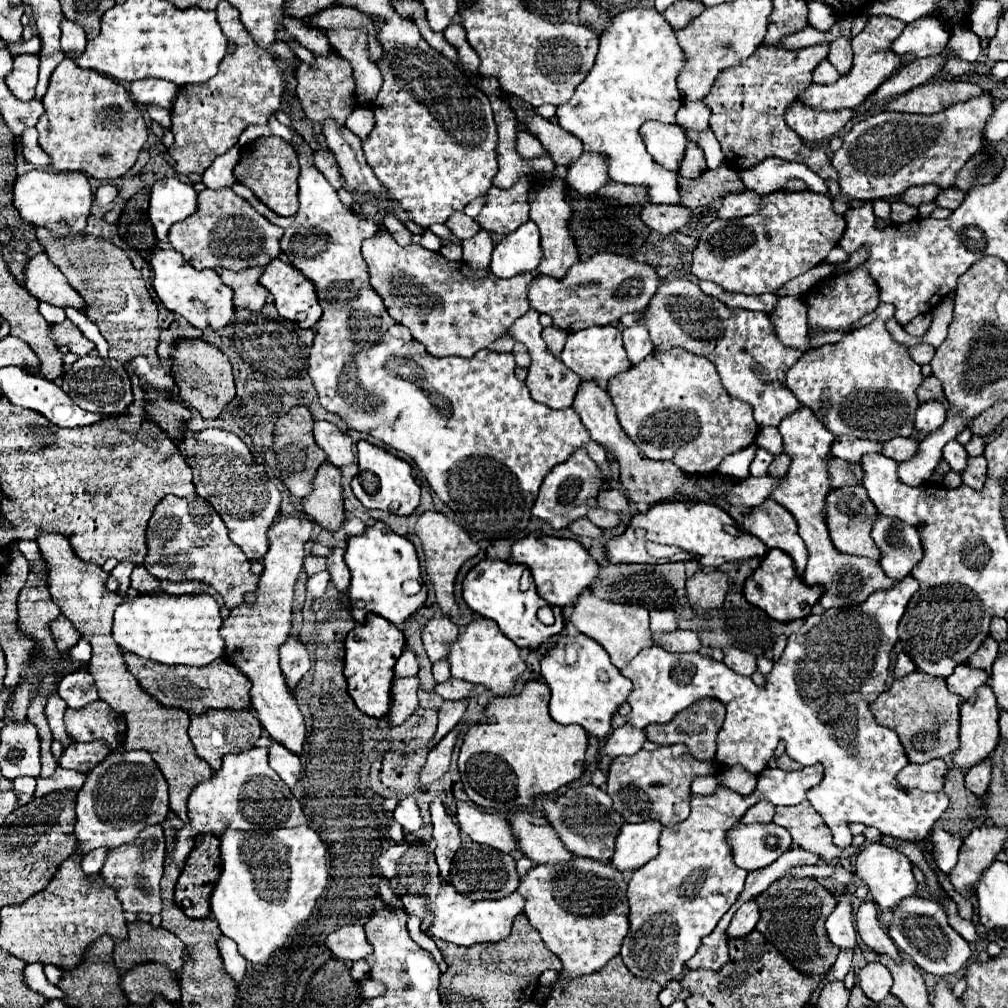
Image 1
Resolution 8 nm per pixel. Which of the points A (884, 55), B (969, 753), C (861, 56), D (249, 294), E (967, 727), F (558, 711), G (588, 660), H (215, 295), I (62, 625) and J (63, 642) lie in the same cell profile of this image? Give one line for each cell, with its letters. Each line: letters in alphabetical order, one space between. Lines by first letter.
A C
B E
D
F G
H
I J

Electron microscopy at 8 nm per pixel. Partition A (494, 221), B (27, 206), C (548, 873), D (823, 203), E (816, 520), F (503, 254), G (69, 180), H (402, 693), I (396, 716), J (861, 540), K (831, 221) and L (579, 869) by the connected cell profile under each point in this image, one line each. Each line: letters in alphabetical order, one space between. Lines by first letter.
A
B G
C L
D K
E
F
H I
J

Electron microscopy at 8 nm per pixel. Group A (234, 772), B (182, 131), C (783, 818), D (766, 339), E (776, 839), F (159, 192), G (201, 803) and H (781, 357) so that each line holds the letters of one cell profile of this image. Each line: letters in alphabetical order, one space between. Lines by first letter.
A G
B
C
D H
E
F

